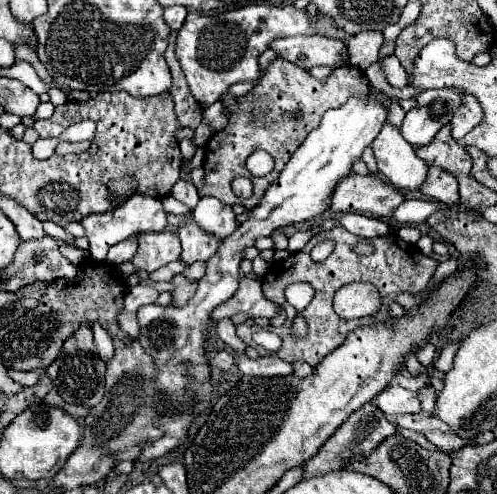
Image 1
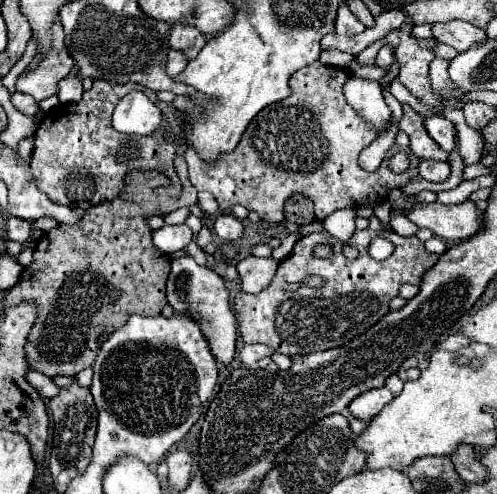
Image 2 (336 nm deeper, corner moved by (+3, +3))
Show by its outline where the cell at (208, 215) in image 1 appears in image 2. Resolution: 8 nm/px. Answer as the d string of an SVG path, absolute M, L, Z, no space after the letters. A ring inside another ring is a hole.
M221 214L221 216L217 216L213 230L223 240L235 240L243 234L243 224L241 224L241 220L237 220L231 214Z

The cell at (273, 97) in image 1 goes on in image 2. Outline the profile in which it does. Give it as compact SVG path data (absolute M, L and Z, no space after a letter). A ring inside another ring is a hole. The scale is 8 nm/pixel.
M313 62L289 80L291 86L291 96L285 98L283 102L271 104L263 108L247 126L245 134L241 136L241 142L233 152L219 154L215 162L205 162L199 158L199 154L187 146L185 148L185 160L189 164L189 178L191 184L197 188L197 192L211 192L219 204L219 210L231 210L235 204L241 204L249 210L255 210L261 220L267 222L281 222L283 216L283 204L291 194L305 194L313 204L315 204L315 214L319 220L325 220L331 212L339 208L349 208L349 206L371 206L379 198L385 198L391 188L401 188L407 180L417 176L417 166L419 158L409 150L403 148L403 152L409 156L409 168L401 174L395 174L389 168L389 160L395 152L401 148L395 144L389 148L383 164L375 172L367 172L359 166L359 154L365 146L369 146L377 134L371 130L353 108L345 102L343 96L343 86L349 80L349 72L345 68L335 68L335 66L323 66L321 62Z

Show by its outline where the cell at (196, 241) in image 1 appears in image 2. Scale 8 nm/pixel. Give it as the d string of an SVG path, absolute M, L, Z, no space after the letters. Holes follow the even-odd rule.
M183 254L171 260L171 272L167 278L167 300L175 312L185 312L201 324L201 330L205 338L209 338L219 366L229 366L235 356L237 322L233 310L229 308L229 292L225 288L225 280L217 276L211 268L199 266L189 254Z

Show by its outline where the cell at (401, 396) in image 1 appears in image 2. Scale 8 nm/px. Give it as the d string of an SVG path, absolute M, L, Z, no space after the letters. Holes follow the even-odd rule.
M375 388L375 390L369 390L361 396L357 396L351 404L349 404L349 410L355 418L361 418L361 420L371 420L375 418L389 402L393 400L393 392L389 388Z

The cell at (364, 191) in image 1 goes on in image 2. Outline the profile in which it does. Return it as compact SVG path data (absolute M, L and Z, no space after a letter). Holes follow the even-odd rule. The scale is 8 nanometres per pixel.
M471 200L451 206L439 202L417 204L413 210L407 210L405 216L419 228L433 230L435 236L443 240L465 240L479 232L481 226L481 214Z

